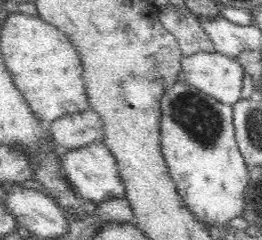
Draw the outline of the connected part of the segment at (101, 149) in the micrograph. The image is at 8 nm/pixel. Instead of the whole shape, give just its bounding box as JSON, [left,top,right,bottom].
[60,142,126,204]

